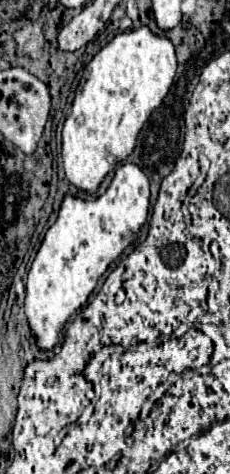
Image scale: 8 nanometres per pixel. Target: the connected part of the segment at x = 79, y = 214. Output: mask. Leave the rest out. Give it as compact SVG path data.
M124 163L116 169L114 179L104 195L90 199L90 201L82 201L72 195L64 197L58 219L46 231L46 237L36 253L36 259L34 259L34 263L28 271L28 279L26 279L26 307L24 307L24 311L26 311L30 331L32 331L36 345L40 349L52 351L58 345L62 327L70 319L70 315L74 315L86 303L88 295L94 291L98 279L106 273L110 263L116 261L124 253L124 249L130 247L138 239L140 229L148 219L148 209L150 209L148 177L142 173L140 167L136 167L132 163Z

